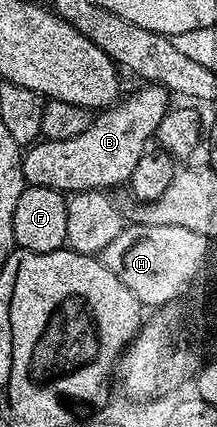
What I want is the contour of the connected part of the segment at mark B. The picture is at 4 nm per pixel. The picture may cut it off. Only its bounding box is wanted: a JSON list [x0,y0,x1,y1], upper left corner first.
[22,85,172,193]

